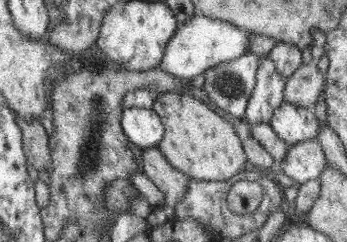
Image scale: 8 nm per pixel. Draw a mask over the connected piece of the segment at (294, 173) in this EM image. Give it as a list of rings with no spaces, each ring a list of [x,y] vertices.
[[[318,137],[290,145],[285,158],[277,165],[281,171],[294,180],[296,186],[320,178],[327,168],[326,151]]]

